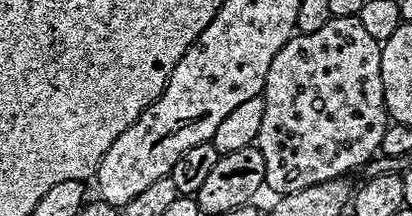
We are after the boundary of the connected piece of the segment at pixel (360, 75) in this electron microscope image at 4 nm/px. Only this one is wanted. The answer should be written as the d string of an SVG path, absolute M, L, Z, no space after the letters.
M333 16L331 20L326 22L326 26L320 27L318 30L293 34L286 42L286 46L282 46L282 50L278 50L278 54L274 54L274 62L270 62L270 70L266 74L266 82L264 83L262 126L258 126L255 142L256 149L262 154L262 159L266 161L264 183L267 191L279 194L282 189L289 188L291 192L297 192L327 180L347 177L349 175L347 172L353 171L352 173L355 173L363 168L367 160L371 160L379 153L382 134L390 123L388 107L384 104L384 91L382 90L382 54L380 53L382 44L379 39L376 41L372 37L371 30L362 21L360 16Z

